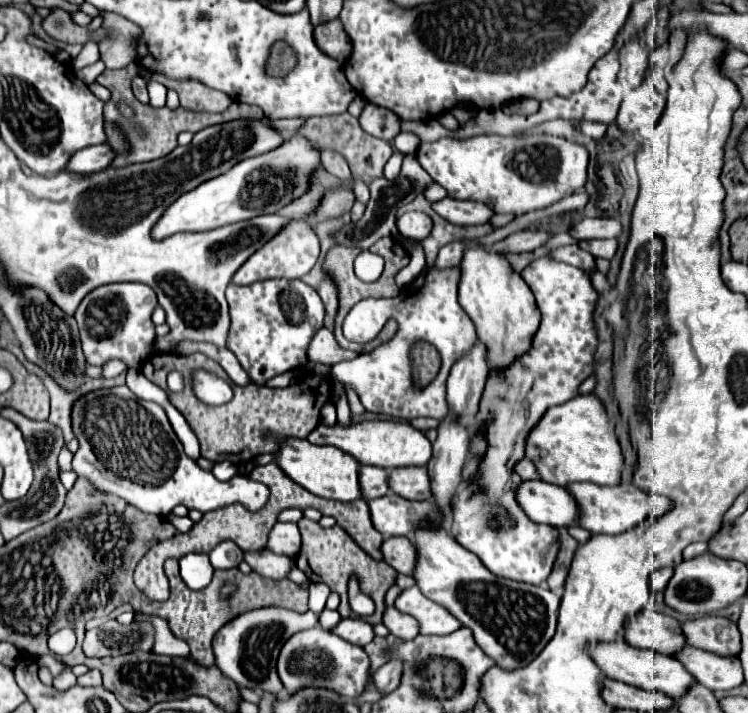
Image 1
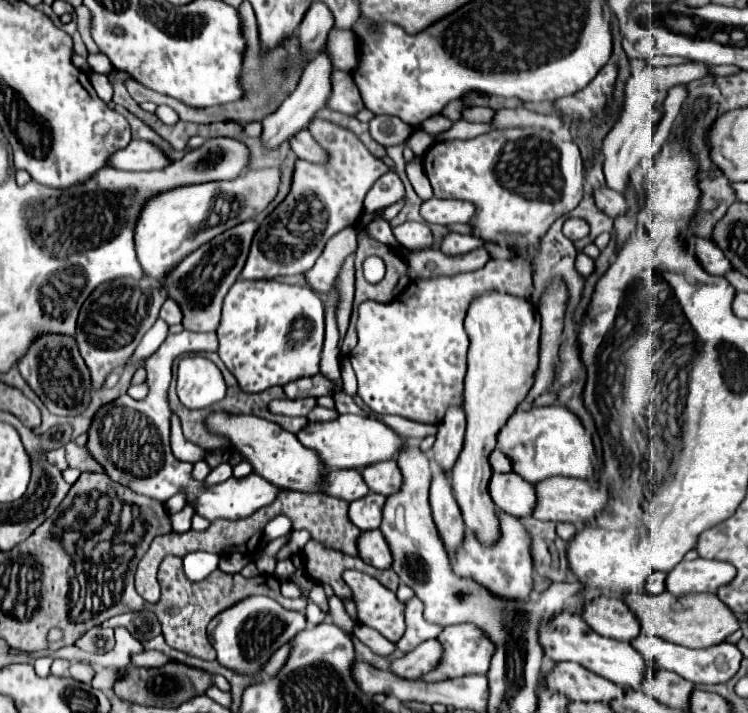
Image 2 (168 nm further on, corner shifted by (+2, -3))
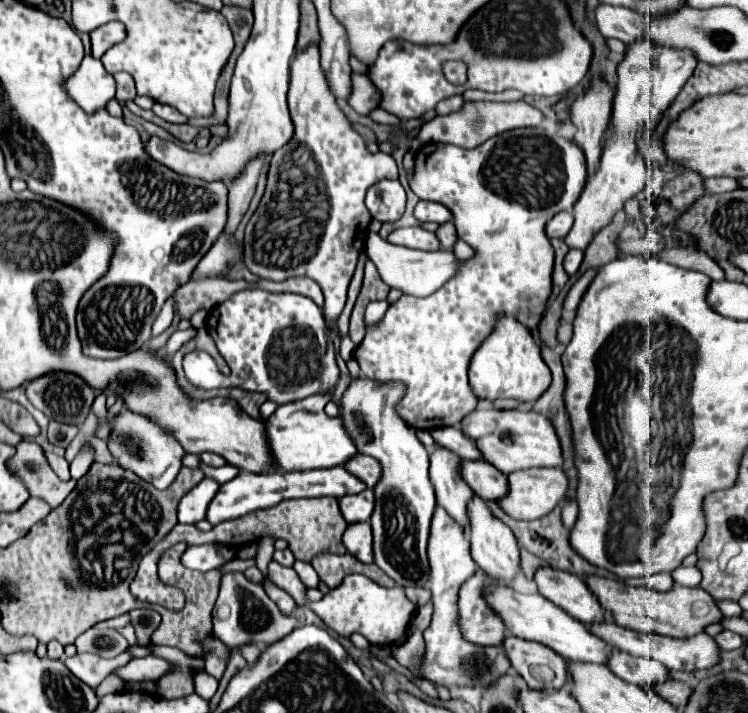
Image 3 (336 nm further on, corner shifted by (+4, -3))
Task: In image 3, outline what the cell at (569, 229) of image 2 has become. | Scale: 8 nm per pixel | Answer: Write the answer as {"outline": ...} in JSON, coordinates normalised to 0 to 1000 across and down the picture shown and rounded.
{"outline":[[[747,297],[739,303],[739,309],[731,311],[729,325],[734,334],[755,334],[763,317],[766,317],[766,303],[761,297]]]}

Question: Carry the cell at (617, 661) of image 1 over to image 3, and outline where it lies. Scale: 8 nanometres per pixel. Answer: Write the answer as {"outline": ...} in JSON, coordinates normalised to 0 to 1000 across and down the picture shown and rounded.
{"outline":[[[690,811],[683,822],[659,822],[651,827],[654,850],[675,870],[678,884],[699,898],[721,900],[737,912],[742,912],[747,920],[763,928],[790,928],[790,931],[811,931],[817,917],[822,914],[820,906],[814,906],[809,898],[798,895],[787,886],[782,875],[761,864],[755,856],[745,853],[737,842],[726,839],[717,827],[714,813],[697,813]]]}

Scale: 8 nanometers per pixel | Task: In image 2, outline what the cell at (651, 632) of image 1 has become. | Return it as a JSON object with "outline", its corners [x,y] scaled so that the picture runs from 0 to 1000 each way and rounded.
{"outline":[[[801,836],[801,842],[790,842],[790,847],[779,853],[779,870],[798,889],[830,900],[844,900],[860,886],[849,861],[828,839]]]}

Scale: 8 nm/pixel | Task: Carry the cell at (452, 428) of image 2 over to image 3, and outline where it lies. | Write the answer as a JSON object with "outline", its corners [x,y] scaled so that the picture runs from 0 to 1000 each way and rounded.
{"outline":[[[584,626],[576,637],[576,676],[582,682],[584,707],[590,707],[616,738],[622,735],[622,701],[627,701],[627,679],[616,668],[616,640],[603,634],[600,628]]]}

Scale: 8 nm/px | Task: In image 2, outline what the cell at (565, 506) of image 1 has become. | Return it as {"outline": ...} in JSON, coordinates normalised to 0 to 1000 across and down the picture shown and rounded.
{"outline":[[[659,662],[654,690],[662,710],[683,724],[707,724],[718,707],[713,679],[702,676],[697,668],[689,668],[689,662]]]}

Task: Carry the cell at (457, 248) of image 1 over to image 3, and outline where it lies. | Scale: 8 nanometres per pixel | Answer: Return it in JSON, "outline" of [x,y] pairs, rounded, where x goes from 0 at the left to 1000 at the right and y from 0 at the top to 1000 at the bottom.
{"outline":[[[595,311],[595,314],[590,314],[590,320],[587,320],[582,328],[584,328],[587,339],[590,339],[590,348],[595,348],[595,351],[603,351],[606,342],[611,339],[611,325],[608,325],[606,311]]]}

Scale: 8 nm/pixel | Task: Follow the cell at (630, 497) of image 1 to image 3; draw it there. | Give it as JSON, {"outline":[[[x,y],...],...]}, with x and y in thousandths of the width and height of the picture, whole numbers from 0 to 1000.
{"outline":[[[710,656],[707,662],[680,665],[680,696],[667,710],[691,729],[718,729],[731,724],[753,701],[761,701],[761,670],[755,662],[750,656]]]}

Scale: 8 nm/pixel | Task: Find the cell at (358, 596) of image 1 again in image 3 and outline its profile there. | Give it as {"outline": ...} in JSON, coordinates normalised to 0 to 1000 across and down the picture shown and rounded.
{"outline":[[[467,805],[459,811],[459,816],[445,825],[440,833],[434,833],[426,843],[416,844],[413,853],[429,867],[443,884],[448,884],[456,892],[469,892],[472,886],[485,889],[496,903],[507,906],[523,906],[536,886],[541,886],[549,861],[555,856],[555,847],[549,847],[539,825],[512,825],[504,816],[496,816],[485,805]]]}

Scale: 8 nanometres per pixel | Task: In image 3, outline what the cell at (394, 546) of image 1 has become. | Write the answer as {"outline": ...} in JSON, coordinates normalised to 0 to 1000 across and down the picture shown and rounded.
{"outline":[[[467,735],[467,741],[459,749],[459,763],[467,777],[472,777],[477,785],[496,791],[499,788],[499,752],[496,752],[496,735]]]}

